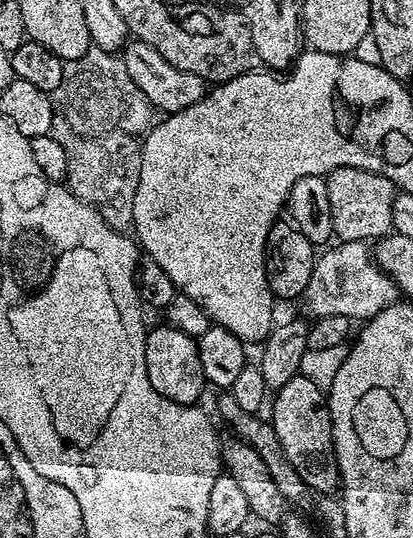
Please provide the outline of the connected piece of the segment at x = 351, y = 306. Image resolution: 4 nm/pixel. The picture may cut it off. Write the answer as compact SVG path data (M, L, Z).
M340 242L329 245L317 257L310 284L306 284L302 295L302 303L304 302L305 308L312 313L313 319L344 314L353 320L367 320L375 316L379 310L393 305L397 298L396 283L389 274L381 270L373 251L365 243Z

